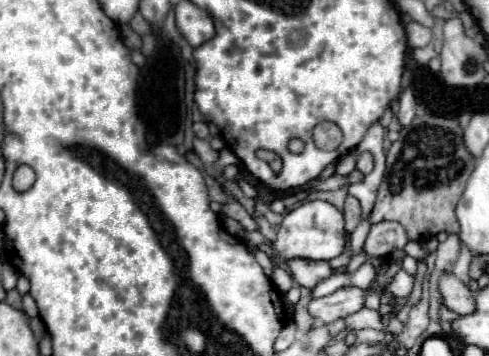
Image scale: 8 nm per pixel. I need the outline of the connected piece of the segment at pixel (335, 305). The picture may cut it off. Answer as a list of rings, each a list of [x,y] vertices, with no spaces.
[[[343,287],[327,297],[311,299],[309,315],[323,323],[345,319],[347,315],[351,315],[363,307],[365,293],[367,291],[359,289],[359,287]]]

